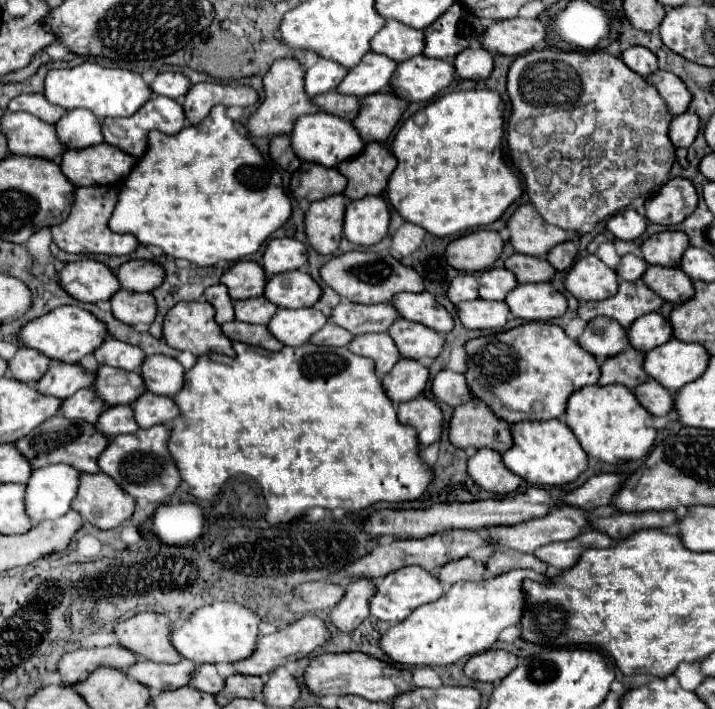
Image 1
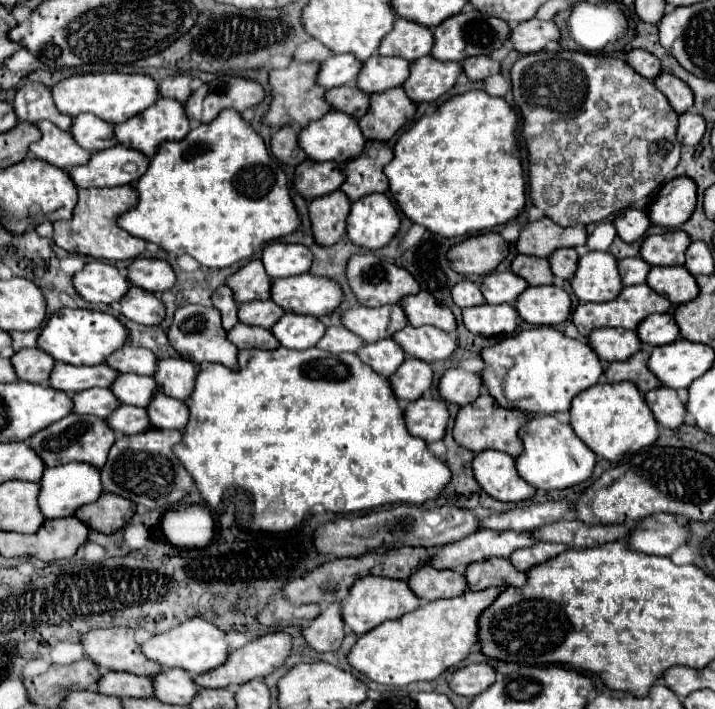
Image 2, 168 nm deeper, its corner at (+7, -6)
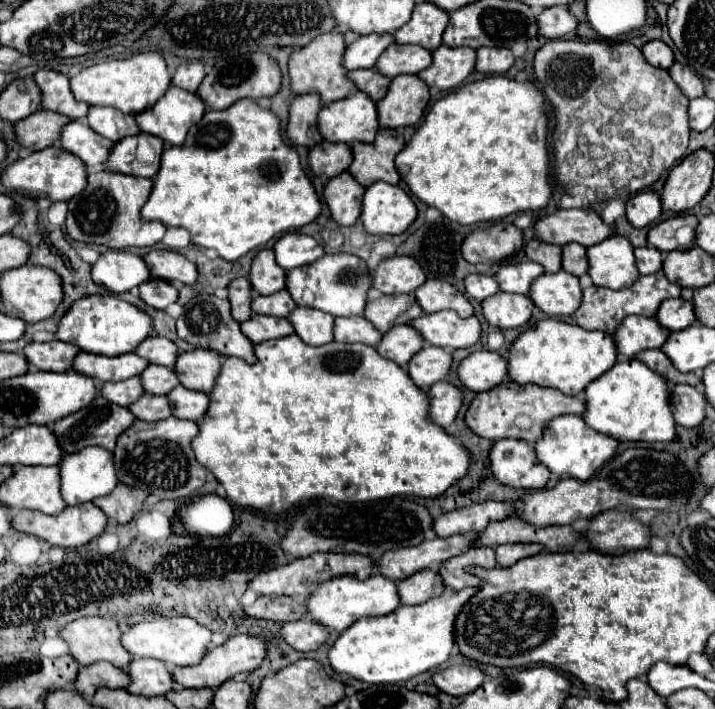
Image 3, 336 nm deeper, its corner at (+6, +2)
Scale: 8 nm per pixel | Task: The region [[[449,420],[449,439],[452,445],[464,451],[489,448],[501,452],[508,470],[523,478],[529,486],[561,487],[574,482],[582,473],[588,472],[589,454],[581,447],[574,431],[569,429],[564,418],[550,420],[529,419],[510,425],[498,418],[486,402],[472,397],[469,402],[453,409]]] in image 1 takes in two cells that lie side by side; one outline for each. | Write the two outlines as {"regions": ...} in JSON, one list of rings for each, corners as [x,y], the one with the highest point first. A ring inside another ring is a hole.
{"regions":[[[[472,397],[469,402],[455,407],[452,414],[452,418],[449,420],[449,439],[452,441],[452,445],[457,446],[457,448],[464,451],[473,448],[476,450],[489,448],[501,452],[501,454],[512,448],[511,425],[502,418],[498,418],[483,400]]],[[[564,418],[550,420],[529,419],[511,425],[512,448],[502,454],[508,470],[523,478],[529,486],[561,487],[574,482],[582,473],[588,472],[589,454],[581,447],[574,431],[569,429]]]]}

